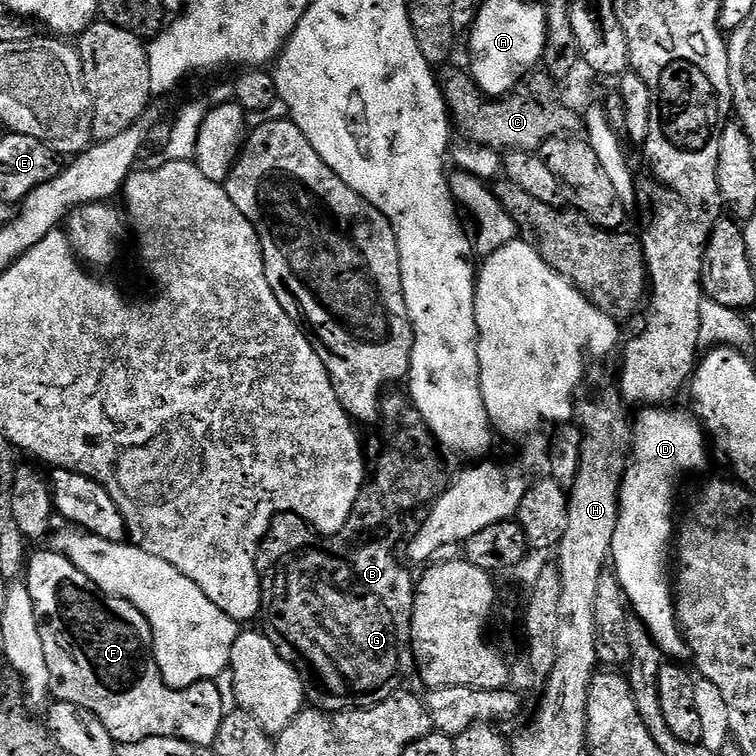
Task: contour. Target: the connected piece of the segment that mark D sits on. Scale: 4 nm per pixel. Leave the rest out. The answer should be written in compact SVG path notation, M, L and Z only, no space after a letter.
M648 406L641 412L634 420L632 455L620 487L620 513L610 564L635 619L644 624L663 655L684 658L680 656L687 657L690 649L676 621L674 580L670 575L670 553L674 548L672 503L676 500L676 483L687 472L700 472L707 466L710 444L691 411L679 412L676 406Z

